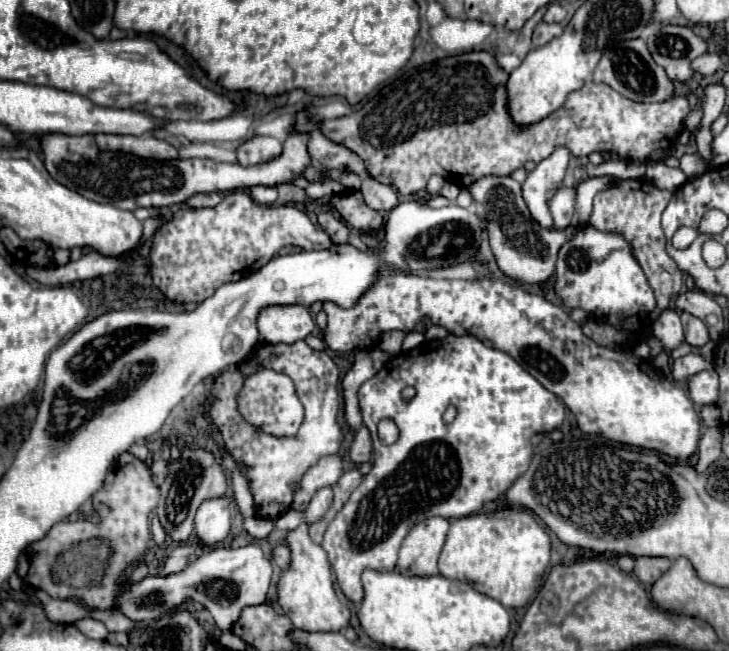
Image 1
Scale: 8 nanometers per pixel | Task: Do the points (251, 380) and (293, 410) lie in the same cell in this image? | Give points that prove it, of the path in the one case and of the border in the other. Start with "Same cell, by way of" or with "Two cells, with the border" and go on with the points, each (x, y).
Same cell, by way of (278, 380)

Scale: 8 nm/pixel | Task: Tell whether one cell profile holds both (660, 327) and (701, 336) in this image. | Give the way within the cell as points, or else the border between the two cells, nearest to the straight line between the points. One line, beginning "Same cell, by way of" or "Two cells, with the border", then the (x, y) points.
Two cells, with the border (680, 312), (680, 320), (685, 334), (685, 343)

